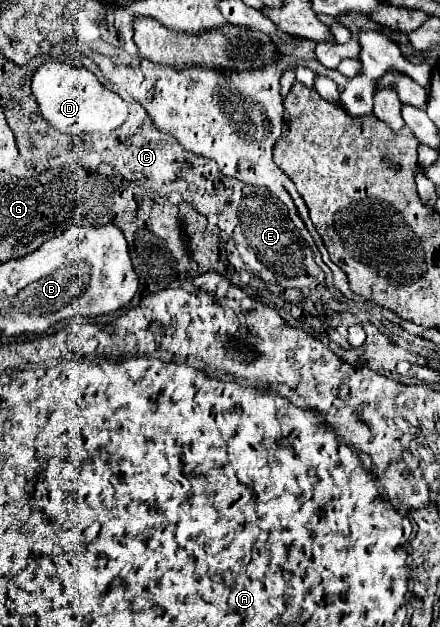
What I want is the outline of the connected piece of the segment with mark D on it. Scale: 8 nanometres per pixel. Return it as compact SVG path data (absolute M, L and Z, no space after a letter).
M50 60L44 62L32 76L32 94L40 106L42 116L64 134L88 134L88 132L110 132L118 128L126 116L126 102L106 86L98 82L94 72L84 66L72 66L66 62Z

